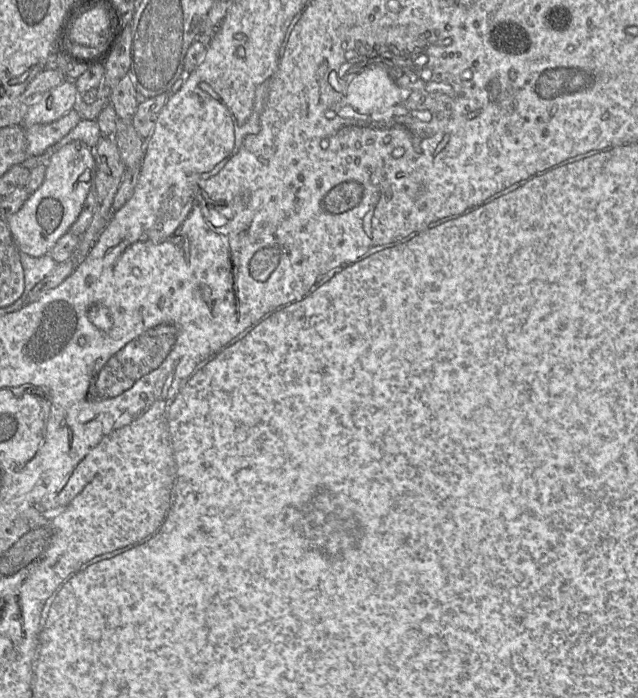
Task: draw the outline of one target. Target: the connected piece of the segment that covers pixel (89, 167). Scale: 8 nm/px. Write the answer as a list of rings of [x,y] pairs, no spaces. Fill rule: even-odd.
[[[81,141],[62,146],[45,165],[45,177],[40,187],[7,219],[19,252],[32,257],[47,255],[59,238],[69,232],[82,211],[96,174],[94,149]]]

